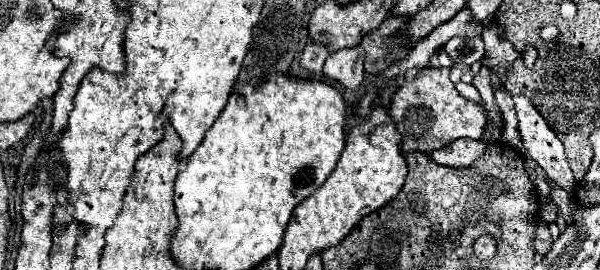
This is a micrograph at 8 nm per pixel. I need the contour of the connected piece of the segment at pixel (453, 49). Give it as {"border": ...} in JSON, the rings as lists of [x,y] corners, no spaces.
{"border":[[[451,38],[445,44],[445,52],[455,64],[463,62],[463,64],[471,66],[473,62],[483,58],[485,48],[483,48],[483,40],[481,38]]]}

